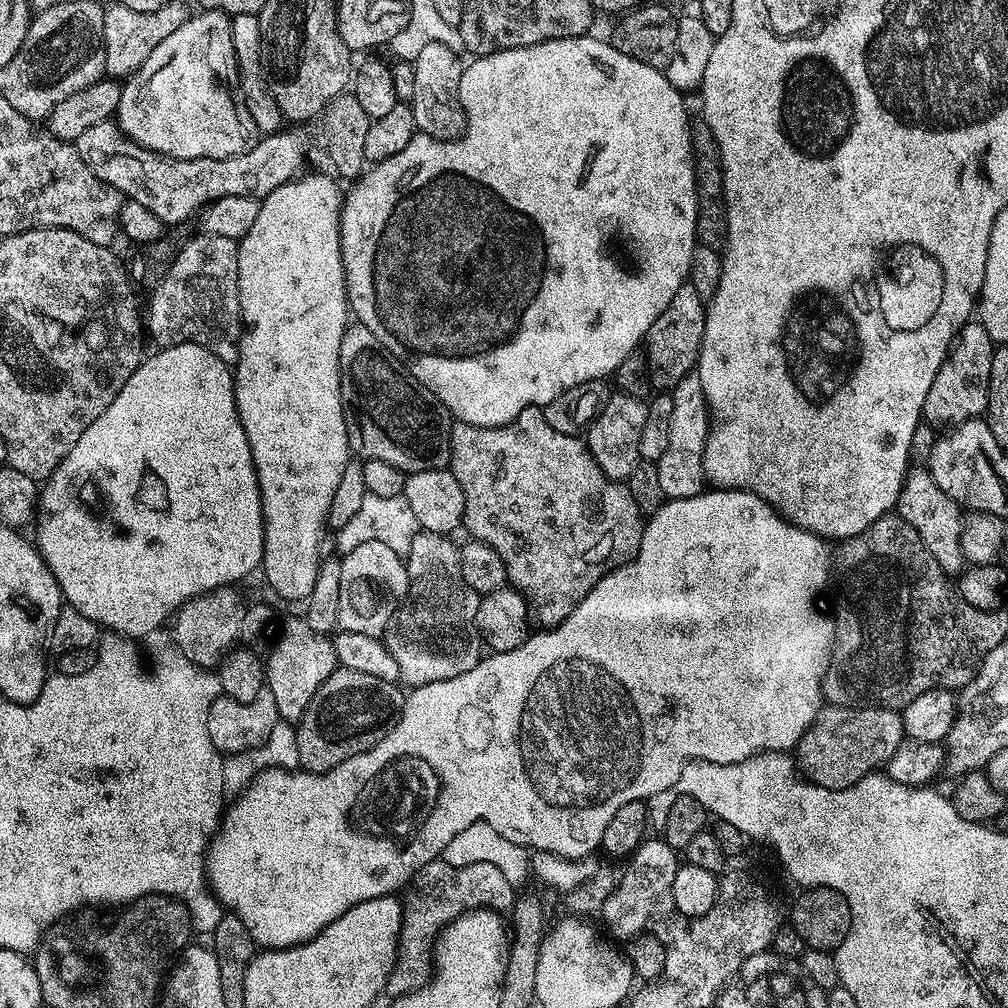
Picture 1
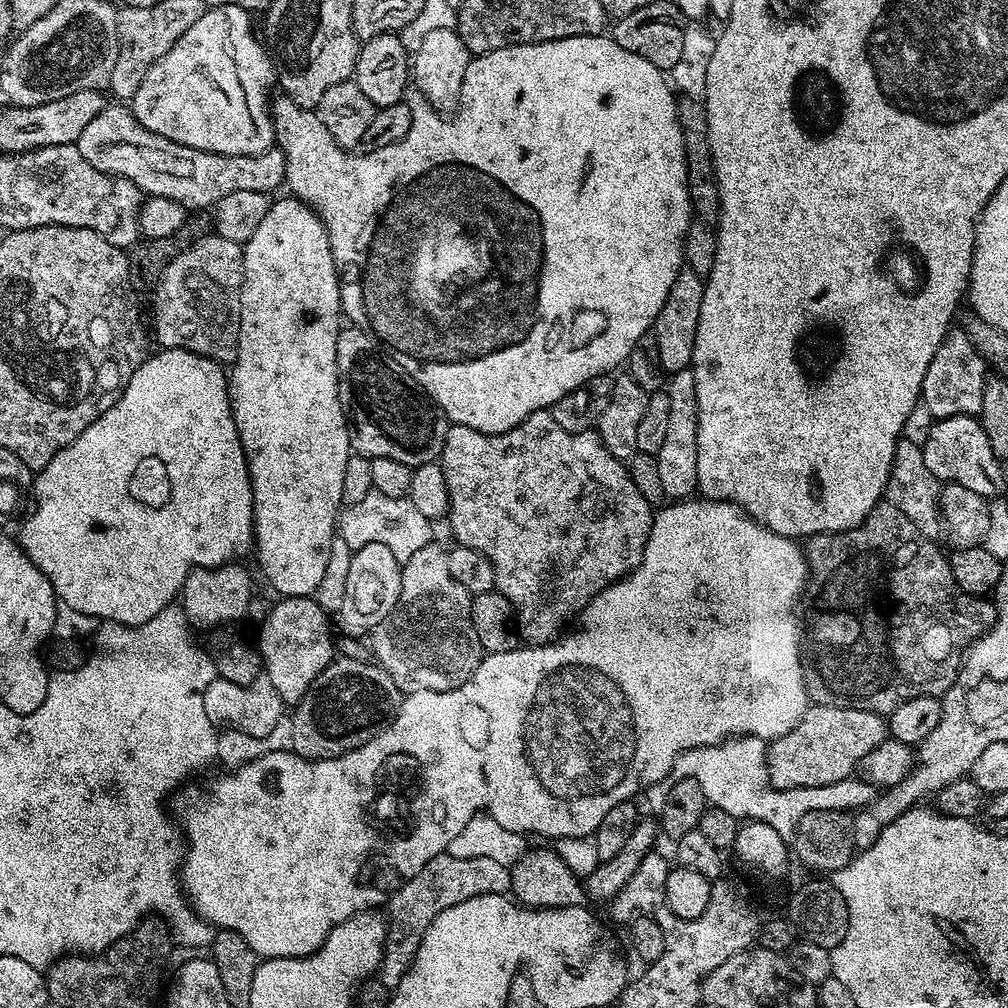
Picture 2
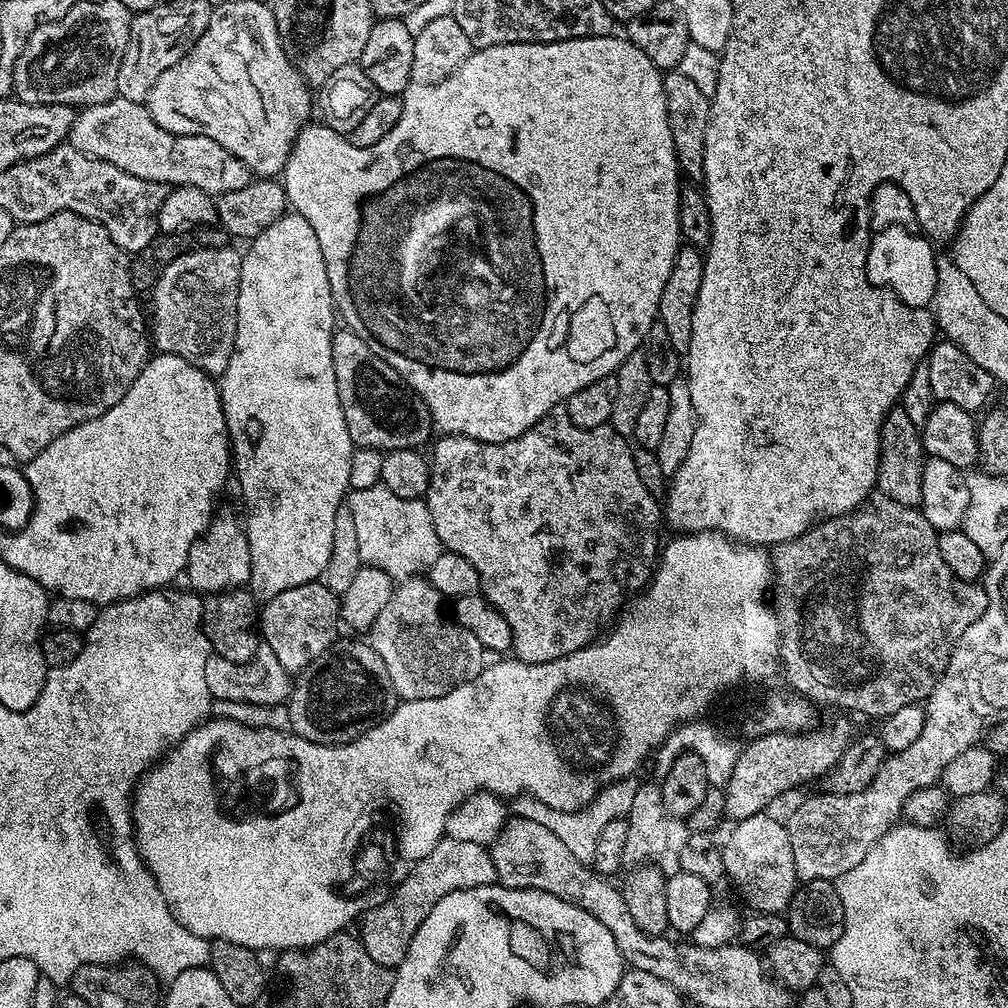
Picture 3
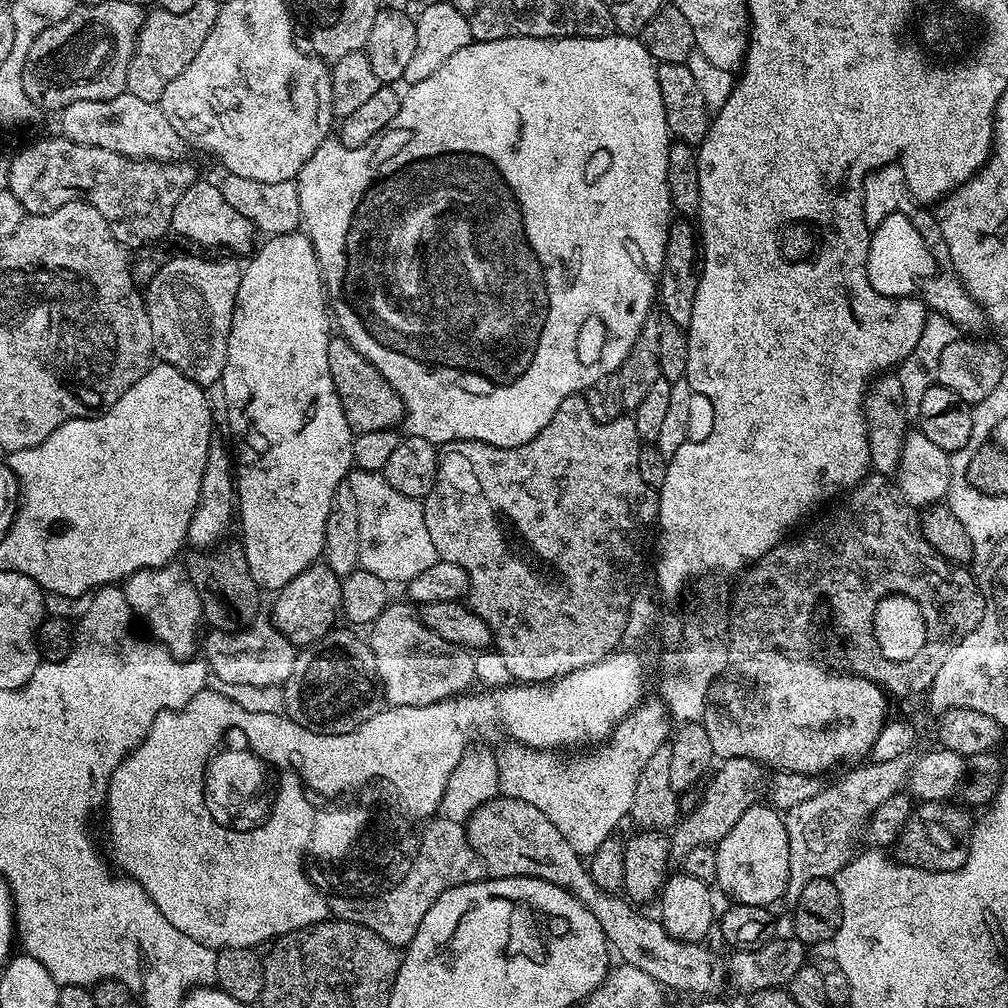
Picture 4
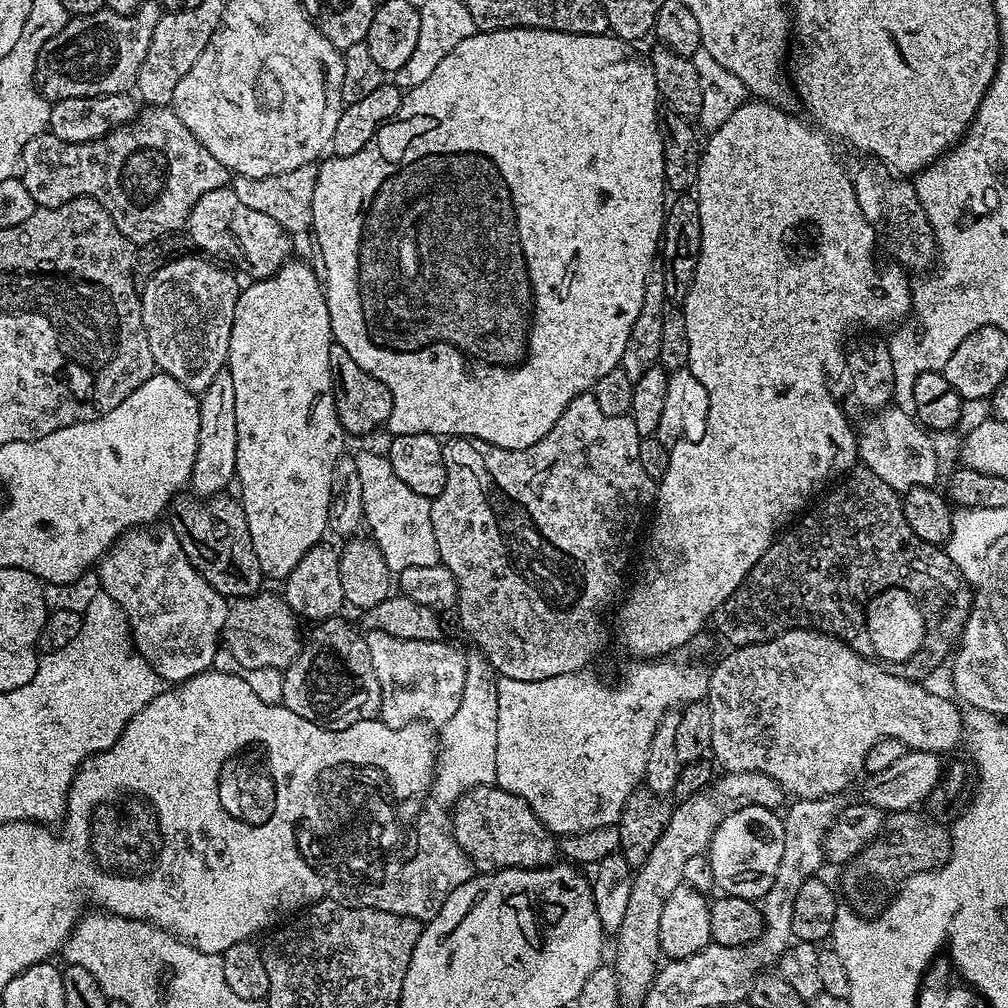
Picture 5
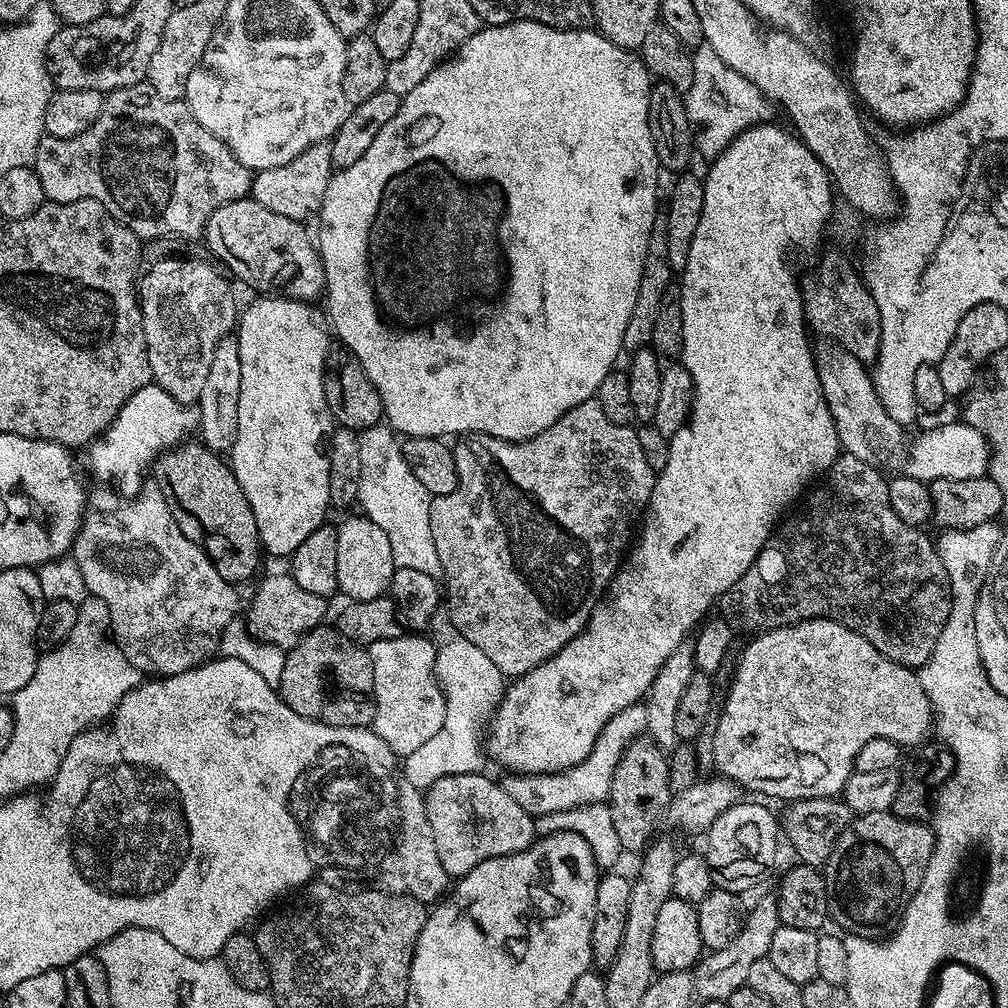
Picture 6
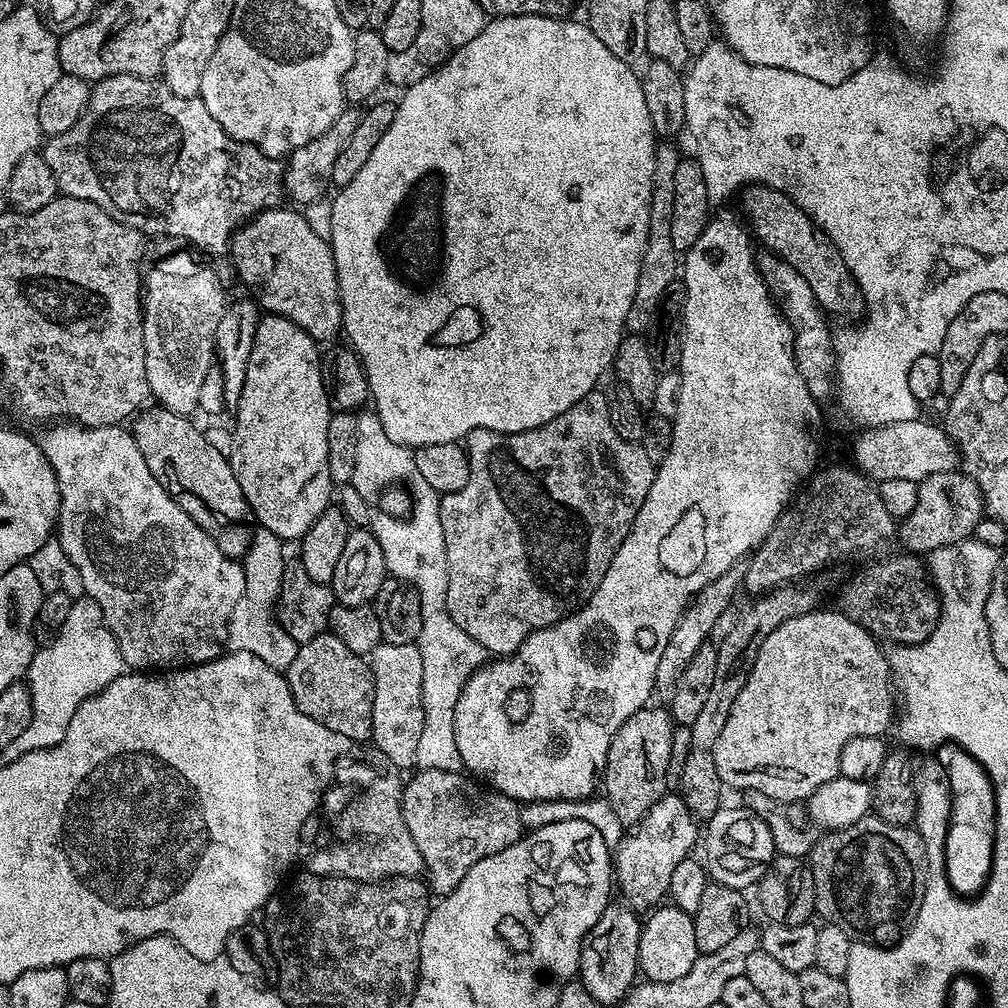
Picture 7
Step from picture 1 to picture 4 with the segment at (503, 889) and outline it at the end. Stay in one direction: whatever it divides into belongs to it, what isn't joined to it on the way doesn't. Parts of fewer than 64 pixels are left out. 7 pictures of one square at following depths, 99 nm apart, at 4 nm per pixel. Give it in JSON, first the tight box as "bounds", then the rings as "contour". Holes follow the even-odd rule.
{"bounds":[364,815,486,946],"contour":[[[437,815],[427,821],[423,828],[424,838],[421,844],[419,841],[418,851],[415,853],[416,865],[405,874],[400,884],[387,889],[389,892],[385,894],[384,900],[378,900],[364,910],[364,925],[378,933],[386,942],[397,946],[406,946],[414,938],[422,918],[426,918],[426,910],[430,910],[430,906],[434,906],[434,902],[438,902],[438,898],[442,898],[446,890],[473,884],[486,876],[482,858],[478,858],[474,846],[470,846],[464,824],[450,822],[450,818]]]}

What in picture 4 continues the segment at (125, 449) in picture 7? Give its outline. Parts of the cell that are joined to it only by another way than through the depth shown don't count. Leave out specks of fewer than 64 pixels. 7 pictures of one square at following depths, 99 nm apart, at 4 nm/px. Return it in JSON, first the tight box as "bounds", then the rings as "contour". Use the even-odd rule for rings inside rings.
{"bounds":[123,563,204,660],"contour":[[[179,563],[163,564],[161,568],[143,568],[123,581],[126,600],[133,613],[149,628],[151,639],[164,645],[178,660],[195,657],[202,640],[200,624],[204,620],[204,602],[192,581],[189,569],[179,568]]]}

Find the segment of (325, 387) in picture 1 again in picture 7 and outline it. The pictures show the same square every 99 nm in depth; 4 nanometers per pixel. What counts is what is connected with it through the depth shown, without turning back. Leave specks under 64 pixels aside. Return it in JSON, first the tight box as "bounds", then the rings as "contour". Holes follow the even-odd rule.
{"bounds":[230,315,334,542],"contour":[[[265,315],[254,334],[242,398],[234,406],[236,428],[230,459],[238,486],[242,486],[242,494],[246,494],[255,523],[285,542],[299,541],[306,530],[314,526],[316,519],[330,507],[328,499],[334,491],[326,454],[326,430],[333,411],[328,406],[320,373],[321,355],[317,341],[306,334],[306,330],[281,316]]]}

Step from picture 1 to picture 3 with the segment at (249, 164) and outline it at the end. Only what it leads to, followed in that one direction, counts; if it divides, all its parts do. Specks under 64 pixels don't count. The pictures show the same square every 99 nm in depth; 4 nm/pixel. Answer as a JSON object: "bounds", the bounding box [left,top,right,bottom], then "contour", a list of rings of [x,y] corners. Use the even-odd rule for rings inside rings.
{"bounds":[67,100,254,198],"contour":[[[107,100],[101,104],[89,104],[75,113],[72,129],[67,136],[67,143],[74,150],[93,156],[95,160],[105,160],[118,170],[126,170],[126,174],[134,174],[134,178],[142,178],[150,182],[158,182],[169,186],[194,186],[207,196],[219,198],[230,190],[242,190],[242,186],[252,183],[254,173],[248,169],[230,150],[218,146],[214,138],[205,136],[179,136],[170,130],[162,130],[154,118],[150,118],[147,107],[129,100]]]}

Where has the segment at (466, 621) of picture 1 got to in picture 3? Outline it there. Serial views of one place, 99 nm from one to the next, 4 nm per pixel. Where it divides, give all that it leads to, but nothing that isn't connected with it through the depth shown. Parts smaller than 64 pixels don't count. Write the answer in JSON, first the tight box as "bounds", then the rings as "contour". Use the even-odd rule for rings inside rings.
{"bounds":[366,574,486,701],"contour":[[[420,574],[409,576],[393,587],[390,602],[382,609],[382,614],[374,618],[371,628],[367,629],[366,640],[373,650],[382,658],[386,666],[386,674],[390,674],[390,682],[394,686],[397,697],[401,701],[421,700],[422,698],[438,698],[466,682],[480,676],[486,666],[486,650],[470,630],[456,623],[455,619],[444,617],[446,597],[438,594],[434,586]]]}

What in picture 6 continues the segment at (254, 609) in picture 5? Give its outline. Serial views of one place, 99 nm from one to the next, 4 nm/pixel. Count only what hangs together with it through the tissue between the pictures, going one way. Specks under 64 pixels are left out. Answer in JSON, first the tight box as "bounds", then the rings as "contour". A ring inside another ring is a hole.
{"bounds":[246,574,325,650],"contour":[[[291,574],[268,576],[257,586],[256,593],[252,596],[246,623],[257,640],[290,650],[307,632],[321,627],[323,620],[320,619],[324,616],[324,604],[325,597],[302,590],[302,586],[294,582]]]}

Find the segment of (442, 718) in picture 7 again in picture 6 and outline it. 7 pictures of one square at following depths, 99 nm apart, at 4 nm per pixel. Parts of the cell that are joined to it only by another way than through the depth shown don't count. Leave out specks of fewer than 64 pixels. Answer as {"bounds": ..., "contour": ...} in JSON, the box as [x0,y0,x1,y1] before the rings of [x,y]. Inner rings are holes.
{"bounds":[358,426,506,790],"contour":[[[388,426],[368,428],[365,432],[359,433],[359,438],[358,459],[362,462],[362,470],[358,474],[359,511],[363,515],[369,516],[374,522],[374,526],[379,526],[385,532],[386,538],[390,538],[390,551],[394,554],[397,568],[422,570],[422,574],[439,577],[441,570],[438,550],[434,550],[434,534],[430,534],[430,502],[433,497],[426,490],[426,486],[422,486],[422,482],[418,482],[418,478],[414,478],[410,466],[406,466],[406,458],[400,449],[401,441],[394,435],[393,429]],[[437,615],[430,628],[430,639],[436,645],[436,681],[440,683],[440,688],[444,691],[446,698],[446,722],[442,722],[442,730],[430,738],[414,754],[403,757],[402,776],[407,783],[421,790],[427,790],[438,778],[446,778],[454,774],[470,774],[471,772],[480,772],[483,769],[484,760],[486,761],[486,748],[482,743],[482,737],[485,735],[485,725],[491,721],[493,712],[500,705],[500,699],[506,691],[506,678],[474,642],[470,642],[454,627],[447,615]]]}

